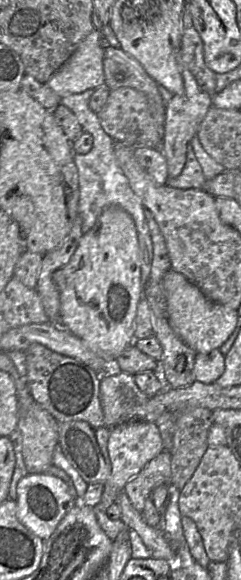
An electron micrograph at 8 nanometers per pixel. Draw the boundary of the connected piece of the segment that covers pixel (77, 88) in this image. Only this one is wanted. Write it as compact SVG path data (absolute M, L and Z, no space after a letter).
M94 29L50 78L47 86L60 97L105 86L103 59L104 41L101 31Z

